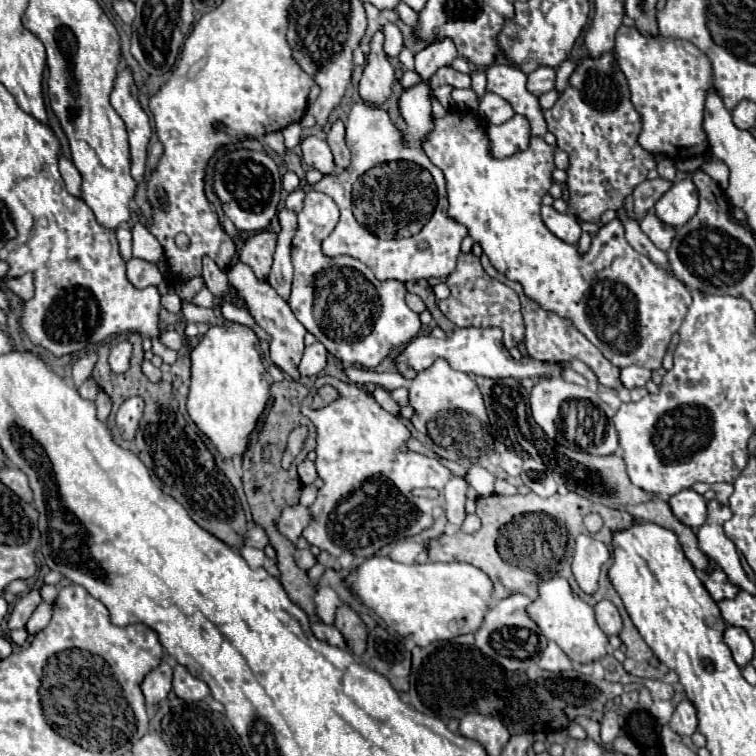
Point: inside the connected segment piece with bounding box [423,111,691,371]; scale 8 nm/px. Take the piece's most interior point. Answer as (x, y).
(629, 309)

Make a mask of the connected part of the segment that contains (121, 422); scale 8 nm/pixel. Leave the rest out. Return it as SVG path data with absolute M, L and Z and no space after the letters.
M131 397L127 399L119 411L117 411L117 427L123 435L123 439L133 439L139 419L143 417L143 399L141 397Z

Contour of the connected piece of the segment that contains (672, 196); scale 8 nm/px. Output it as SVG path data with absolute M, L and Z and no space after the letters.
M685 177L681 181L675 181L673 187L655 203L657 217L673 227L679 227L687 223L699 205L699 195L695 191L695 185L691 177Z

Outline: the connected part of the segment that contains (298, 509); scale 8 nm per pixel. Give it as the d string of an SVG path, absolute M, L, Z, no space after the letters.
M295 505L295 507L287 507L279 521L277 521L277 529L281 535L285 535L289 541L297 543L297 539L301 537L303 529L311 523L311 511L309 507L303 505Z

